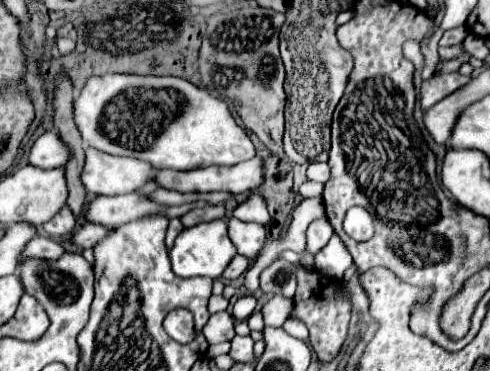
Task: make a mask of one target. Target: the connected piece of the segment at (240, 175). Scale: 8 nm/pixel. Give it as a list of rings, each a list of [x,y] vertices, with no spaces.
[[[252,158],[236,166],[208,166],[198,170],[156,170],[152,178],[160,188],[178,192],[250,192],[262,184],[262,160]]]

